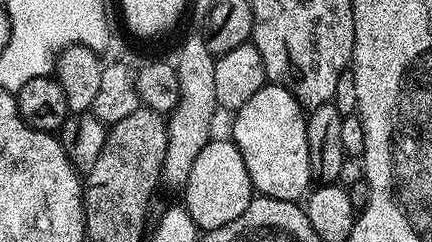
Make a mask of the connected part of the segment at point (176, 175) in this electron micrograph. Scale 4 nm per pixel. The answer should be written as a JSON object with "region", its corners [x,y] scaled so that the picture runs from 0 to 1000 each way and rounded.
{"region":[[[468,140],[438,149],[419,186],[410,244],[403,240],[403,277],[414,318],[417,417],[405,455],[394,463],[387,504],[389,599],[380,653],[375,736],[389,756],[424,764],[440,727],[442,682],[451,649],[470,616],[470,599],[484,591],[488,483],[505,450],[498,401],[498,269],[500,231],[479,202],[475,157]]]}

